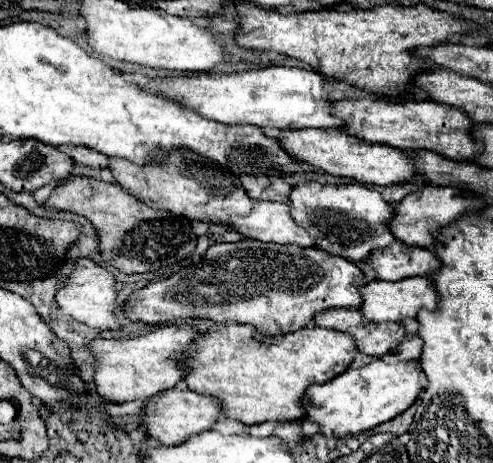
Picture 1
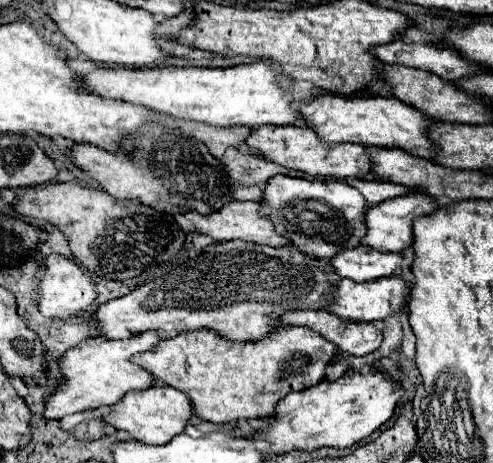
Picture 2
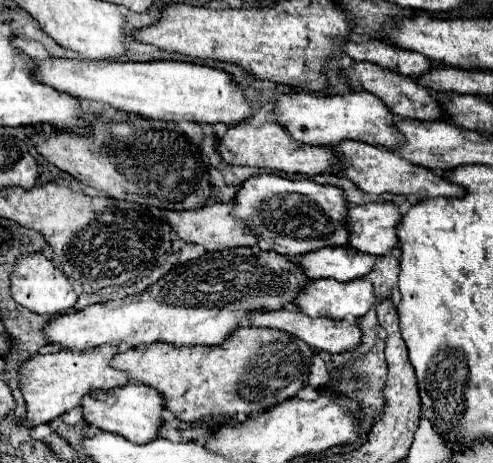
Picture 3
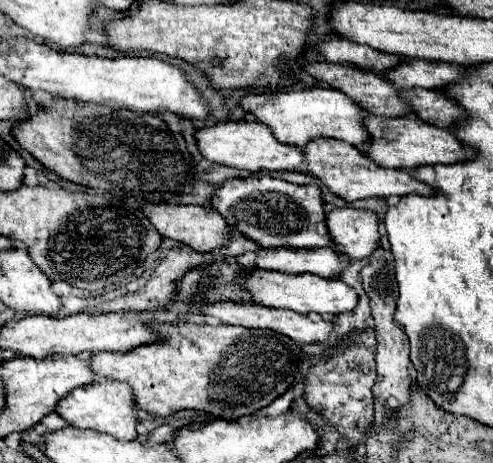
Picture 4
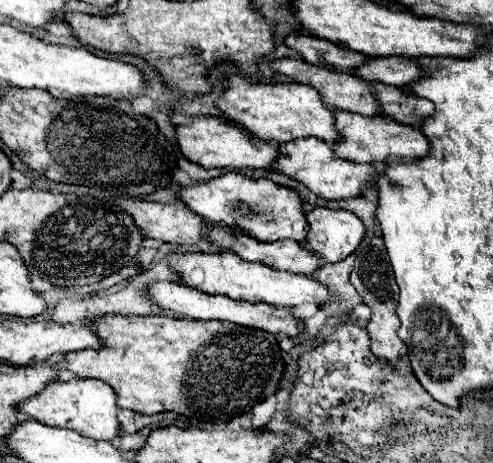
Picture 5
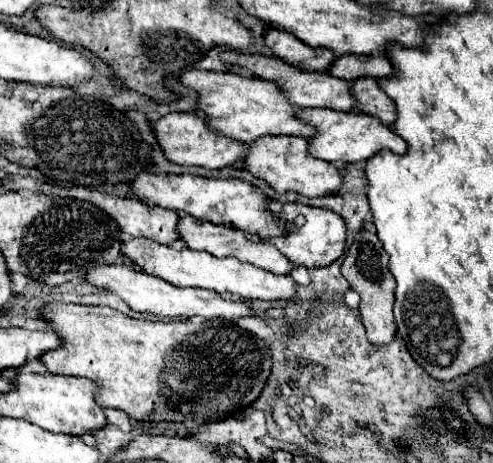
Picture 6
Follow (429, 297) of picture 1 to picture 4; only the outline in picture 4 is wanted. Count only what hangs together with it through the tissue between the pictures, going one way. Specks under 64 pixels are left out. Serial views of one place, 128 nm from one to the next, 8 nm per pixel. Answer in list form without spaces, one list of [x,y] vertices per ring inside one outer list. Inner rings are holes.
[[[252,270],[244,276],[248,292],[252,292],[252,302],[272,308],[290,308],[300,314],[318,312],[318,314],[342,314],[356,308],[358,296],[356,292],[340,280],[320,278],[314,274],[286,274],[286,272],[270,272],[270,270]]]

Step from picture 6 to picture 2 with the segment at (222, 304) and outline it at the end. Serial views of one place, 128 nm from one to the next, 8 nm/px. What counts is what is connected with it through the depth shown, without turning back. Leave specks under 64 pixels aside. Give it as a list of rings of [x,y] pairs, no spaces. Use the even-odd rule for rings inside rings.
[[[296,310],[280,316],[280,324],[284,326],[304,326],[328,342],[332,342],[338,350],[348,352],[352,356],[366,356],[378,350],[382,342],[382,330],[374,322],[348,322],[326,310]]]

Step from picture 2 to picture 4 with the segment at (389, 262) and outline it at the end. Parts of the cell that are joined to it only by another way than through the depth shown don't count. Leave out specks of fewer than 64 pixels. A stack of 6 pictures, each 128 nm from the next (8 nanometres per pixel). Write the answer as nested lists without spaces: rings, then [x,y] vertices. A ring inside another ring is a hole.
[[[260,248],[256,252],[256,266],[264,270],[278,270],[286,274],[316,274],[322,278],[336,278],[348,264],[348,256],[332,248]]]

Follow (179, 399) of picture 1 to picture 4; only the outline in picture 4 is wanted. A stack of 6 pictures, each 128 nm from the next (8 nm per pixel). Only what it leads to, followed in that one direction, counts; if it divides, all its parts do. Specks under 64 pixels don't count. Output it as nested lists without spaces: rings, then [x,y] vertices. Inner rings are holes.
[[[106,378],[96,380],[96,384],[84,384],[84,388],[76,388],[76,392],[68,392],[64,400],[54,408],[54,412],[64,418],[68,426],[88,428],[96,432],[110,434],[116,440],[134,440],[136,434],[136,406],[132,400],[132,388],[128,384],[112,382]]]

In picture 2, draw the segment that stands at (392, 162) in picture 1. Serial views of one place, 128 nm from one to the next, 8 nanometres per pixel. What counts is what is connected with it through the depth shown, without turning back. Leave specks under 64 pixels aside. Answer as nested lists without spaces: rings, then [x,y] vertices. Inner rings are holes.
[[[268,126],[254,128],[248,134],[246,144],[258,150],[266,160],[276,162],[288,170],[298,170],[308,176],[336,176],[336,178],[364,178],[370,170],[370,158],[366,154],[366,146],[360,144],[328,144],[318,140],[318,136],[306,126]]]

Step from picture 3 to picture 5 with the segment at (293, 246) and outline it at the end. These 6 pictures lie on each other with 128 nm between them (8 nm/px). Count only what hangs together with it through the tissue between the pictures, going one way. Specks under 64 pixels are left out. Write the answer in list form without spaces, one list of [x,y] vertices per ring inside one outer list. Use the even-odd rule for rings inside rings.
[[[228,172],[228,174],[222,174],[222,176],[206,180],[206,182],[194,182],[194,184],[188,184],[188,186],[176,186],[174,190],[176,190],[176,196],[192,212],[196,212],[200,218],[204,218],[206,222],[222,222],[228,228],[240,230],[240,232],[244,232],[244,234],[248,234],[248,236],[252,236],[252,238],[256,238],[260,242],[276,242],[276,240],[284,240],[284,238],[302,242],[306,238],[308,222],[304,218],[304,208],[302,208],[300,196],[294,190],[278,186],[278,184],[266,180],[266,178],[252,180],[252,178],[246,178],[246,176],[238,174],[238,172]]]

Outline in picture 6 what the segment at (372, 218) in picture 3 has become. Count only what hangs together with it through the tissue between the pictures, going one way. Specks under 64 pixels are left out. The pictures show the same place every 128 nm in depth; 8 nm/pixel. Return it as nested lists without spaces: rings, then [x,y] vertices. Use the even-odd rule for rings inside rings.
[[[284,204],[276,216],[280,216],[280,220],[288,220],[288,224],[294,224],[294,218],[298,214],[302,214],[306,218],[306,222],[302,226],[292,228],[292,232],[288,232],[288,236],[278,236],[276,240],[260,240],[256,236],[250,236],[250,238],[256,242],[274,244],[284,256],[288,256],[288,260],[292,260],[292,264],[298,264],[298,266],[302,264],[306,268],[320,268],[320,266],[328,266],[334,260],[338,260],[344,254],[344,246],[346,246],[344,220],[332,210],[314,208],[314,206],[306,206],[306,204]]]

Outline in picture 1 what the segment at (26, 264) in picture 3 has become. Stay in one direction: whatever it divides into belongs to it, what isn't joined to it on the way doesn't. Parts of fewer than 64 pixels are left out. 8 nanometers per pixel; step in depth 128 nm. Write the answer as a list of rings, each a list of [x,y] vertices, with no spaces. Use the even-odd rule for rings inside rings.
[[[78,258],[72,266],[72,274],[66,278],[64,286],[56,292],[56,304],[60,314],[70,316],[82,324],[88,324],[92,328],[98,330],[116,330],[118,322],[114,318],[114,298],[116,298],[116,290],[114,290],[114,276],[94,264],[88,258]]]

